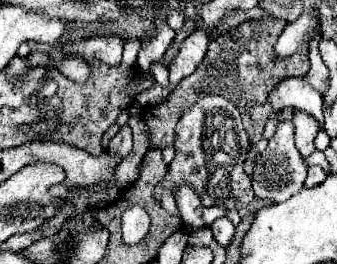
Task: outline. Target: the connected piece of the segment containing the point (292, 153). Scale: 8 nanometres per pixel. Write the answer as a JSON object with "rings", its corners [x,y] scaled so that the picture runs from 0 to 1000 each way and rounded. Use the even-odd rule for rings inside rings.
{"rings":[[[834,458],[822,473],[816,511],[798,527],[792,564],[769,587],[769,610],[751,640],[751,723],[769,754],[834,769],[834,761],[852,761],[864,739],[875,739],[899,708],[905,663],[911,663],[911,625],[899,617],[899,595],[887,587],[869,542],[869,466]]]}

